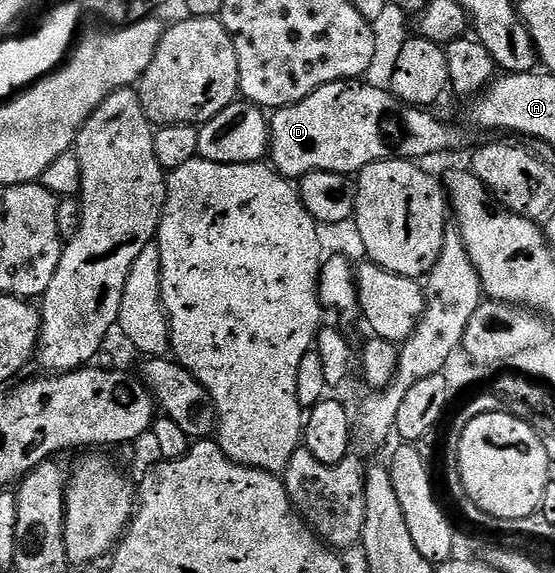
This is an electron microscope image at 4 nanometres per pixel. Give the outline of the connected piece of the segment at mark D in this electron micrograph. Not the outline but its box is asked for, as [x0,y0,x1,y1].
[269,78,472,178]

